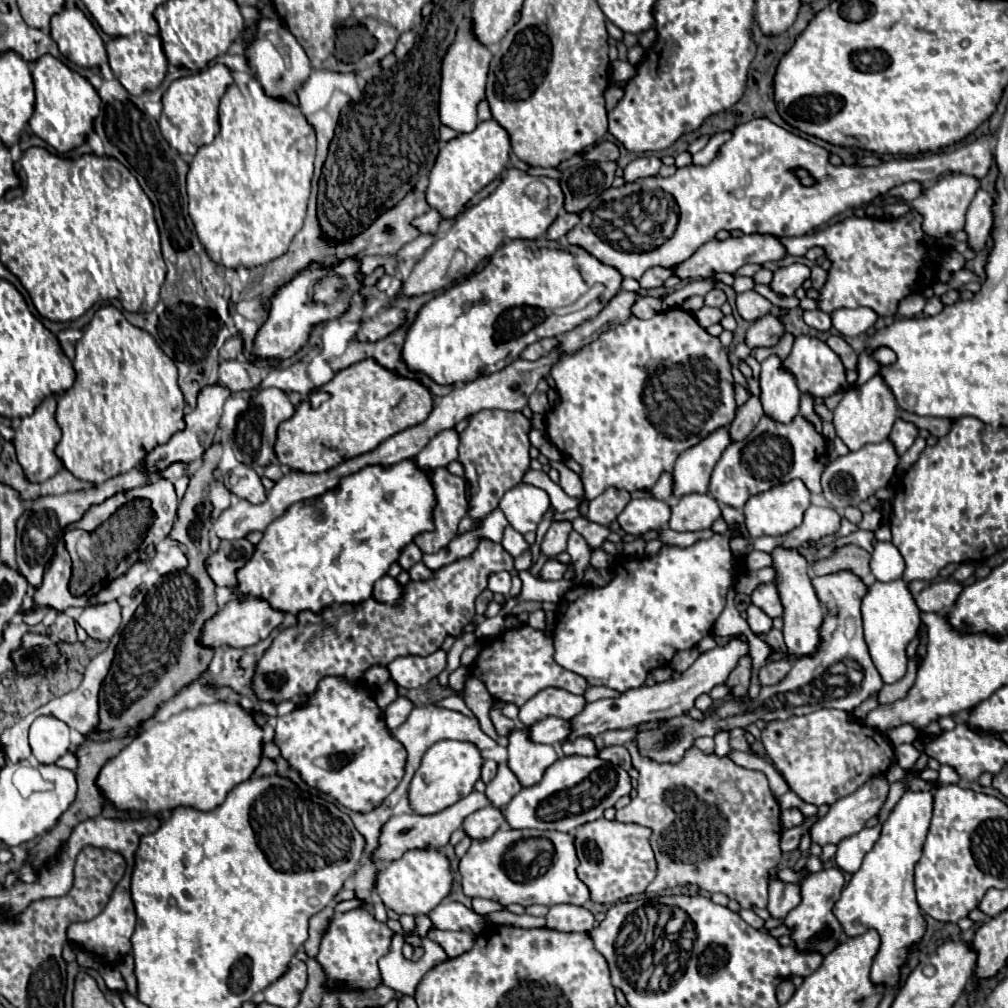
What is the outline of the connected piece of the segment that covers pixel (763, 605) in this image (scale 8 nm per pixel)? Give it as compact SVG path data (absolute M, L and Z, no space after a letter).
M762 583L762 585L758 585L752 591L750 599L752 599L752 603L756 607L760 607L772 619L782 615L782 603L780 603L780 597L778 597L778 591L776 591L774 583Z

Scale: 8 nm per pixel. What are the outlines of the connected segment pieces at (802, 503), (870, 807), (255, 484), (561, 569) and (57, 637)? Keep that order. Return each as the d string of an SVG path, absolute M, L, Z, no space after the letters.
M788 481L782 485L776 485L774 489L768 489L764 493L758 493L750 497L750 501L744 505L746 515L746 529L750 537L762 537L762 535L784 535L796 529L802 523L802 515L810 505L810 491L802 481Z
M872 777L870 781L866 781L866 785L862 785L854 793L838 799L830 807L830 811L810 829L810 839L814 843L818 843L820 847L824 847L828 843L838 845L842 839L850 837L850 835L856 835L860 829L864 829L864 825L866 825L866 821L870 817L874 817L874 815L880 813L884 801L886 801L886 795L888 795L888 781L884 777Z
M238 465L234 471L224 475L224 485L230 493L234 493L240 499L246 499L248 503L262 503L266 501L266 489L256 475L254 469L246 465Z
M548 561L540 573L540 579L562 579L564 573L572 567L572 563L560 563L560 561Z
M58 613L56 621L50 625L50 635L54 641L64 641L64 643L74 643L76 641L76 629L74 629L74 619L68 617L66 613Z

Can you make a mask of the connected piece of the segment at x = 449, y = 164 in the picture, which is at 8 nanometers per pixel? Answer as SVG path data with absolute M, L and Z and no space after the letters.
M494 119L480 121L474 131L462 133L444 143L436 163L430 171L430 183L426 189L426 201L430 207L438 209L444 219L458 215L464 205L480 193L490 181L500 177L510 159L510 135Z

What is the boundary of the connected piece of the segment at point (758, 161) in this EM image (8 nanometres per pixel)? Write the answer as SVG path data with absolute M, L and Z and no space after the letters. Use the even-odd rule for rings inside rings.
M760 117L738 125L732 139L722 145L718 157L708 165L688 165L666 179L646 177L622 187L610 187L582 211L580 223L566 233L566 241L584 247L602 263L616 267L624 277L640 279L654 265L672 269L678 261L686 261L698 245L710 241L720 229L796 237L852 207L872 203L892 187L908 181L934 181L946 171L984 177L994 165L988 139L984 135L950 153L920 159L892 159L876 167L834 167L824 147ZM794 167L808 169L816 185L800 185L792 173Z

